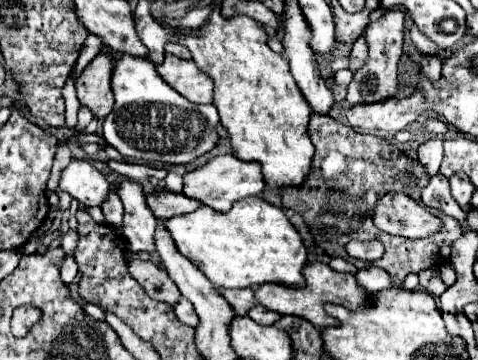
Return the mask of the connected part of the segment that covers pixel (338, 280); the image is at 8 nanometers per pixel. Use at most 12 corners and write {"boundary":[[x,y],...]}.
{"boundary":[[306,264],[304,290],[262,284],[256,300],[318,330],[338,326],[328,302],[368,312],[370,294],[354,274]]}

